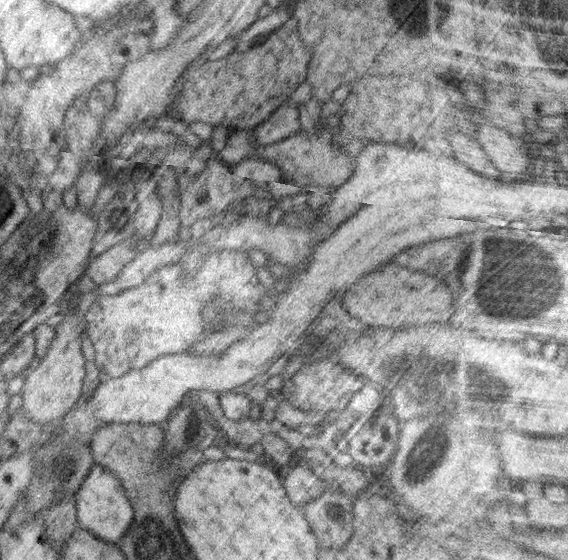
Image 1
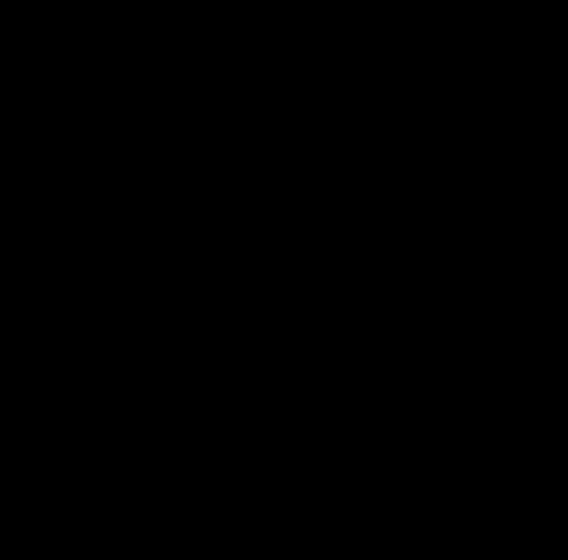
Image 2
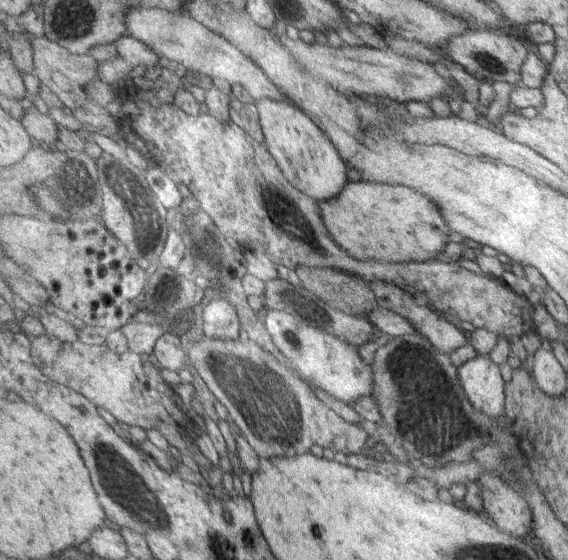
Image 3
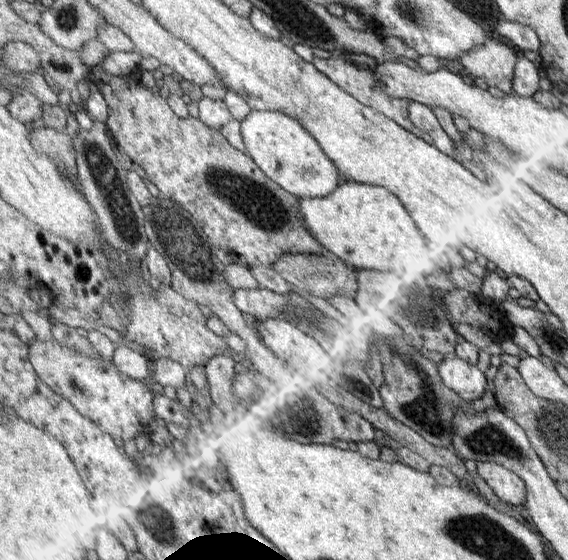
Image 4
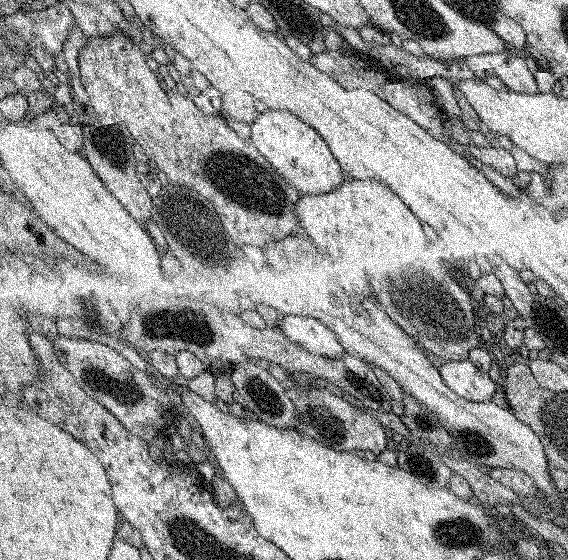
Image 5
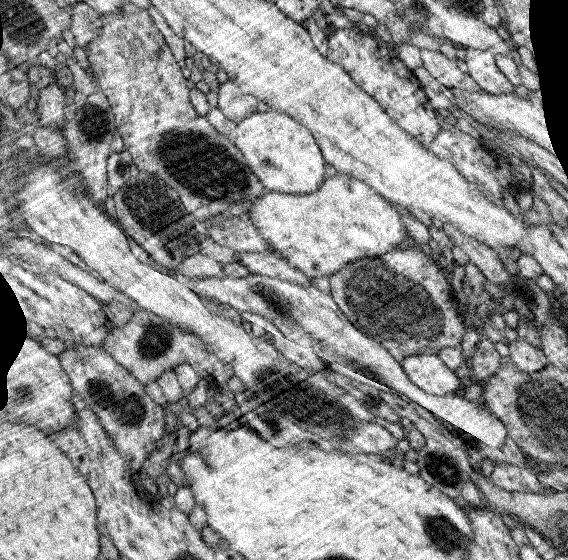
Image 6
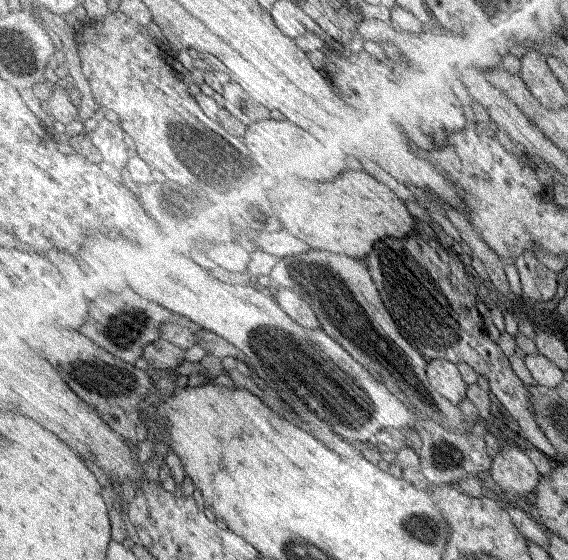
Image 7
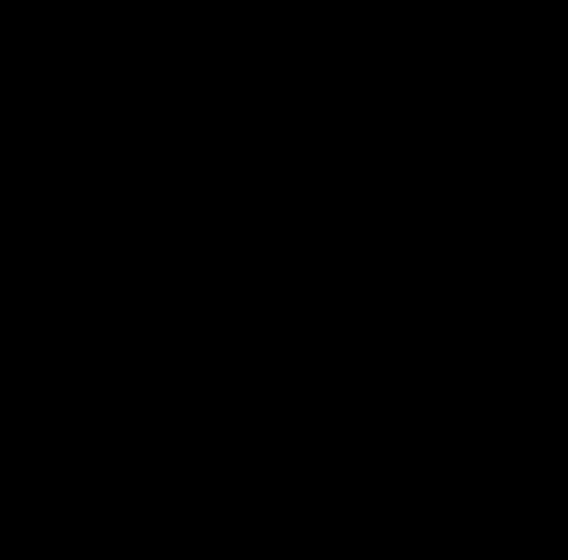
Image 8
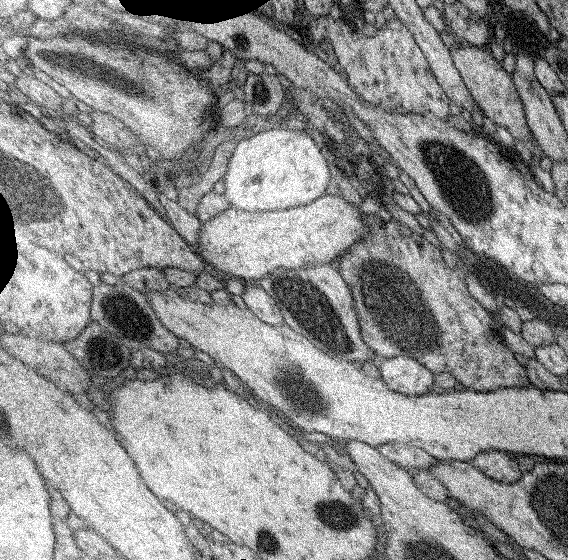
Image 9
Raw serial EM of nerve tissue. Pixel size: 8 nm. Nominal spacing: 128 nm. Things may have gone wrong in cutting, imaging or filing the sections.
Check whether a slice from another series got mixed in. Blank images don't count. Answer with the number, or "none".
1

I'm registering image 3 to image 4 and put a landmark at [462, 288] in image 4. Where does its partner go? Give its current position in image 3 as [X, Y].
[469, 280]

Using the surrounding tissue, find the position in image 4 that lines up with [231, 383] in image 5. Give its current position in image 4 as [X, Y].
[206, 391]

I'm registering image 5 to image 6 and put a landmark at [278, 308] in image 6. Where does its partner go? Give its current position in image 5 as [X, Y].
[320, 305]

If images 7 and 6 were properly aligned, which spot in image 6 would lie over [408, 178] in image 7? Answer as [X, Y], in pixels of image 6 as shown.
[391, 181]

